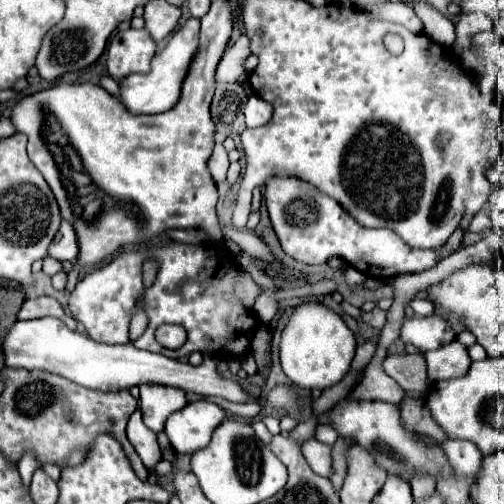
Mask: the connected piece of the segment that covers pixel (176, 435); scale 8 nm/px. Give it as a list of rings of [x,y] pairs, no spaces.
[[[200,400],[184,406],[166,420],[166,434],[170,444],[180,454],[194,454],[208,446],[212,432],[226,418],[226,412],[210,402]]]

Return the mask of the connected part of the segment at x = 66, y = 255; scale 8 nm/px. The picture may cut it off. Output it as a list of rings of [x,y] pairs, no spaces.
[[[62,220],[62,226],[56,234],[56,238],[52,240],[50,248],[48,248],[48,256],[64,262],[64,260],[74,260],[78,256],[78,238],[76,238],[76,230],[72,228],[72,224],[68,220]]]

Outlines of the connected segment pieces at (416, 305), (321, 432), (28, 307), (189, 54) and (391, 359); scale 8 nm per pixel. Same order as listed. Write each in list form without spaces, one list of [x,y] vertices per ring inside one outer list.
[[[412,300],[410,306],[412,306],[412,310],[414,310],[418,316],[430,316],[430,314],[434,314],[434,310],[436,310],[430,300]]]
[[[320,424],[318,428],[316,428],[316,440],[320,440],[320,442],[328,442],[330,446],[336,442],[336,438],[338,438],[338,432],[330,426],[330,424]]]
[[[40,296],[40,298],[28,298],[24,308],[20,308],[18,318],[42,318],[42,316],[56,316],[56,318],[70,318],[58,304],[58,300]]]
[[[190,18],[168,42],[168,46],[152,58],[152,70],[148,74],[132,74],[120,82],[120,102],[134,114],[156,114],[166,112],[180,100],[182,82],[190,70],[190,64],[200,46],[200,20]]]
[[[422,354],[388,356],[384,360],[384,370],[400,384],[402,390],[426,394],[428,376],[426,376],[426,360]]]

